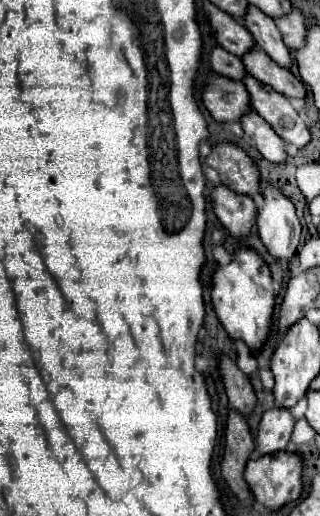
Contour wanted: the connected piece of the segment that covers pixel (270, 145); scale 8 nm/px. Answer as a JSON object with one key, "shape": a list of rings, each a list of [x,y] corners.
{"shape":[[[253,110],[247,112],[241,120],[243,132],[247,138],[253,140],[253,144],[257,146],[257,150],[269,160],[269,162],[285,162],[287,152],[285,152],[285,144],[283,140],[273,132],[273,128],[259,118]]]}

